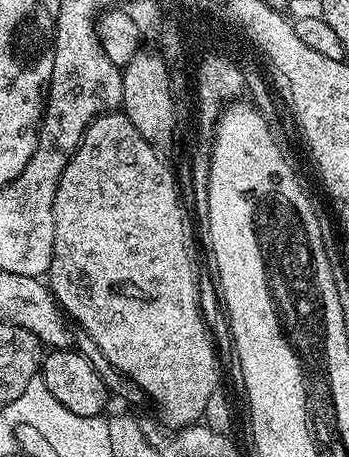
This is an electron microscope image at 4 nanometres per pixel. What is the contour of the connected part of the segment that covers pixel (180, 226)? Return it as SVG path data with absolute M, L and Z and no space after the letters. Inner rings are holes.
M106 112L106 113L104 113L104 114L100 114L100 116L99 116L99 117L98 117L98 118L97 118L97 119L95 119L95 120L94 120L94 122L93 122L93 123L92 123L92 124L91 124L91 125L89 125L89 127L88 127L88 128L86 128L86 130L85 130L85 135L84 135L84 136L82 136L82 137L81 137L81 142L80 142L80 144L78 144L78 146L77 146L77 151L75 151L75 153L73 153L73 155L72 155L72 156L71 156L71 160L70 160L70 161L69 161L69 163L68 163L68 164L67 164L67 168L63 168L63 176L62 176L62 177L61 177L61 179L60 179L60 180L59 180L59 188L58 188L58 189L57 189L57 191L56 191L56 192L55 192L55 204L54 204L54 205L53 205L53 219L54 219L54 220L55 220L55 244L54 244L54 245L53 245L53 255L52 255L52 256L51 256L51 264L50 264L50 265L49 265L49 273L48 273L48 275L47 275L47 285L48 285L48 287L49 287L49 288L50 288L50 289L51 289L51 291L52 291L52 294L53 294L53 295L54 295L54 297L55 297L55 298L56 298L56 300L57 300L57 303L58 303L58 305L59 305L59 306L60 306L60 307L61 307L61 309L62 309L62 310L63 310L63 311L64 311L64 313L65 313L65 314L66 314L66 315L68 315L68 317L69 317L69 318L70 318L70 319L72 319L72 317L73 317L73 318L74 318L74 320L75 320L75 321L77 321L77 322L78 322L78 324L79 324L79 325L81 325L81 326L78 326L78 327L80 327L80 329L81 329L81 330L82 330L82 331L84 331L84 333L87 333L87 334L89 334L89 335L90 335L90 336L91 336L91 340L95 340L95 344L99 344L99 349L101 349L101 350L102 350L102 351L103 351L103 356L107 356L107 360L108 360L108 361L109 361L109 362L110 362L110 364L111 364L111 365L113 365L113 366L114 366L114 367L115 367L115 368L117 368L117 369L119 369L119 370L121 370L121 372L122 372L122 373L123 373L123 374L125 374L125 375L126 375L126 377L128 377L128 378L130 378L130 379L131 379L131 381L132 381L132 382L133 382L133 383L135 383L135 384L136 384L136 385L137 385L137 388L138 388L138 390L140 390L140 391L141 391L141 393L142 393L142 395L144 395L144 397L145 397L145 398L146 398L146 399L148 399L148 398L150 398L150 400L151 400L151 401L153 401L153 402L154 402L154 404L155 404L155 405L157 405L157 410L158 410L158 412L159 412L159 413L161 413L161 416L159 416L159 418L160 418L160 421L161 421L161 422L162 422L162 423L164 423L164 425L165 425L165 426L167 426L167 427L170 427L170 428L180 428L180 427L186 427L186 426L191 426L191 425L194 425L194 423L196 423L196 422L197 422L197 421L198 421L198 420L201 420L201 419L204 419L204 416L205 416L205 409L206 409L206 408L207 408L207 399L208 399L208 398L210 398L210 396L211 396L211 392L215 392L215 391L216 391L216 390L217 390L217 389L218 389L218 388L219 388L219 382L217 382L217 354L216 354L216 352L215 352L215 351L213 351L213 338L212 338L212 336L211 336L211 335L209 335L209 326L208 326L208 324L207 324L207 323L205 323L205 318L204 318L204 316L203 316L203 315L201 315L201 298L200 298L200 296L199 296L199 295L197 295L197 266L196 266L196 264L195 264L195 263L193 263L193 226L192 226L192 224L191 224L191 223L189 223L189 214L190 214L190 211L189 211L189 210L188 210L188 209L187 209L187 206L186 206L186 210L187 210L187 211L185 211L185 206L184 206L184 204L183 204L183 203L181 203L181 194L180 194L180 192L179 192L179 191L177 191L177 182L176 182L176 180L175 180L175 179L173 179L173 174L172 174L172 172L171 172L171 171L169 171L169 170L168 170L168 168L167 168L167 167L165 167L165 162L164 162L164 160L163 160L163 159L161 159L161 158L160 158L160 156L159 156L159 155L157 155L157 154L160 154L160 153L159 153L159 150L158 150L158 147L156 147L156 146L152 146L152 144L150 144L150 142L148 142L148 141L147 141L147 140L143 140L143 136L139 136L139 128L135 128L135 124L131 124L131 120L130 120L130 119L129 119L129 117L128 117L128 116L126 116L126 114L125 114L125 113L123 113L123 112Z

